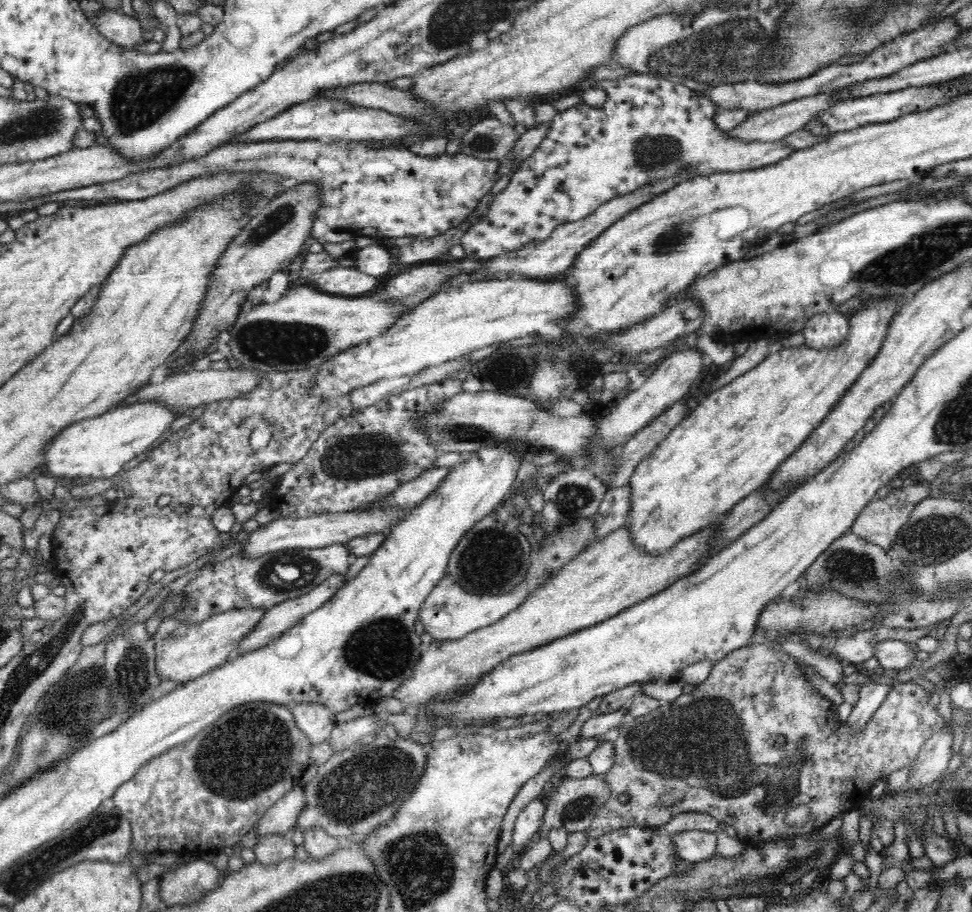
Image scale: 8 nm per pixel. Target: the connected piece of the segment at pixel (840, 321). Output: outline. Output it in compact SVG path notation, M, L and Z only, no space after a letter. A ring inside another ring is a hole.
M838 311L816 314L805 324L802 332L805 343L818 350L836 348L848 338L849 320Z

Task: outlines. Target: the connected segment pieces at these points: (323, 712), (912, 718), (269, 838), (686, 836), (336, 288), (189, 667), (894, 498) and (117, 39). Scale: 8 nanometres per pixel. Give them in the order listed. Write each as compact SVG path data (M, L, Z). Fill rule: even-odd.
M292 703L289 709L298 728L304 732L313 746L329 741L331 730L337 725L335 714L324 704Z
M753 642L748 647L738 648L732 653L729 653L724 659L720 659L713 665L713 670L708 679L702 684L696 685L696 689L692 692L681 694L676 700L660 702L660 706L656 707L644 716L634 718L632 722L620 726L618 738L615 740L615 760L614 764L609 768L609 771L604 775L605 782L610 787L610 798L606 804L600 806L597 810L596 816L592 824L585 830L588 838L599 837L607 832L626 828L627 826L650 827L652 829L662 829L675 814L683 812L701 812L709 814L718 820L719 824L733 826L737 831L738 842L743 841L747 845L756 846L756 844L763 844L772 842L776 838L784 838L784 836L798 836L798 834L807 834L816 831L823 827L829 820L834 817L842 816L848 810L859 809L860 806L868 799L870 787L875 785L875 782L882 777L888 777L892 772L908 766L909 770L913 762L918 758L922 746L926 740L936 732L939 732L944 720L938 713L934 705L930 705L928 692L913 681L904 682L892 685L892 692L885 696L883 703L878 707L878 710L870 718L866 728L862 732L853 732L851 728L844 722L840 723L838 713L836 711L838 706L832 704L831 701L818 690L814 689L808 684L806 679L796 667L792 656L784 653L778 648L766 648L762 642ZM779 736L785 736L786 743L779 749L775 747L776 740ZM672 790L679 790L683 792L683 799L676 805L660 805L660 796ZM628 794L629 800L626 803L620 802L620 796ZM804 804L810 808L810 816L804 824L800 826L788 826L785 821L786 813L796 805Z
M266 834L258 837L258 842L253 848L255 860L264 866L278 864L284 860L295 858L296 845L292 842L290 835Z
M691 830L668 834L677 856L685 862L699 863L714 857L716 832Z
M338 267L326 270L315 281L318 290L344 297L364 296L378 286L378 278L355 268Z
M251 607L242 610L230 610L212 616L200 624L183 624L174 618L164 619L153 635L156 644L155 665L158 677L162 681L174 681L184 684L199 678L222 663L238 656L238 646L242 638L254 631L256 624L266 616L266 609Z
M921 481L915 485L903 487L901 489L891 488L885 498L874 497L871 502L862 509L858 518L852 523L850 531L888 552L896 535L901 531L901 528L909 519L911 510L923 498L928 497L929 492L930 482L926 481Z
M104 6L100 14L87 16L87 20L108 40L128 49L147 42L142 38L143 30L138 19L121 10L114 11L109 6Z

